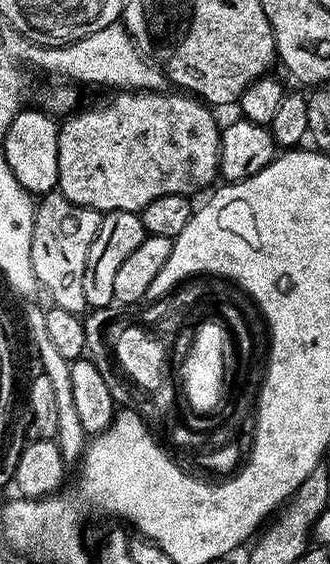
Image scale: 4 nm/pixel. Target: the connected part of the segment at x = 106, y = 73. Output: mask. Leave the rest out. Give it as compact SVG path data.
M118 23L103 27L103 31L95 31L83 39L79 39L70 45L51 45L42 47L30 44L29 61L38 65L45 73L62 73L62 78L72 79L74 82L82 81L85 85L114 85L117 91L161 91L166 88L167 78L158 66L150 63L137 49L136 43L129 37L124 24Z

